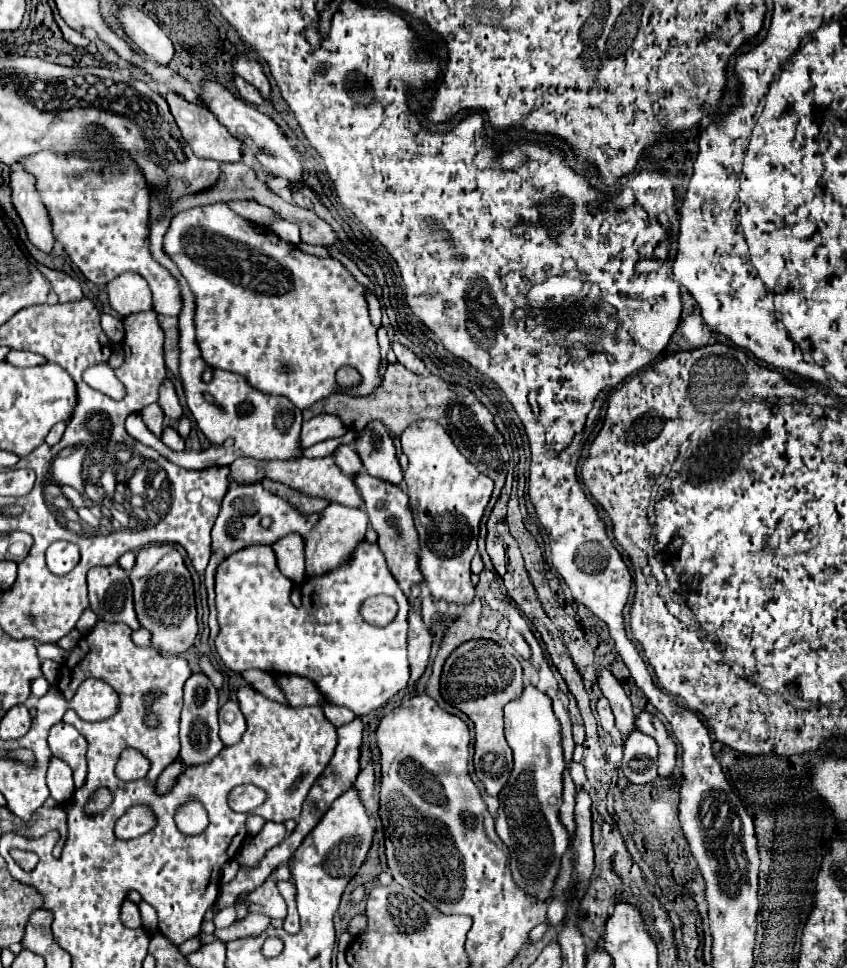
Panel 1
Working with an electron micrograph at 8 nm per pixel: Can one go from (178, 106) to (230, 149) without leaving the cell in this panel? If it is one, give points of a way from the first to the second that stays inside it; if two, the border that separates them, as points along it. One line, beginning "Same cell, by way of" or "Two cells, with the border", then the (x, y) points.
Same cell, by way of (200, 131)

